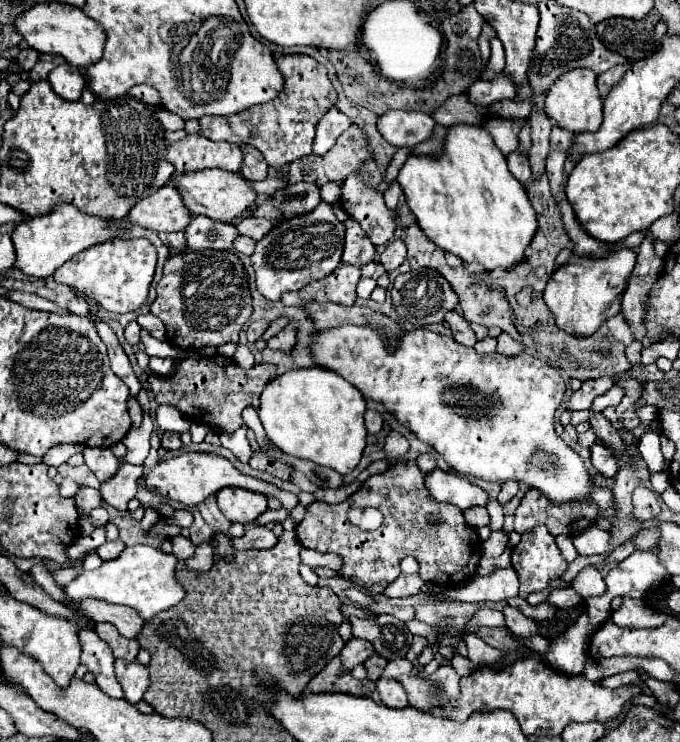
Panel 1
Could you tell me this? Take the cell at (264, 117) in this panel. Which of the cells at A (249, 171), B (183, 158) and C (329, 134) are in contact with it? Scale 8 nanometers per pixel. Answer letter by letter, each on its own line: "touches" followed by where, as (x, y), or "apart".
A: touches (258, 150)
B: touches (219, 140)
C: touches (317, 124)

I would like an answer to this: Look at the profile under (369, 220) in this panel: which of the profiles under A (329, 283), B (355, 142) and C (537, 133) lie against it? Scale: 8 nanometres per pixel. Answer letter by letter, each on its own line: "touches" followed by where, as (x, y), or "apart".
A: apart
B: touches (347, 176)
C: apart

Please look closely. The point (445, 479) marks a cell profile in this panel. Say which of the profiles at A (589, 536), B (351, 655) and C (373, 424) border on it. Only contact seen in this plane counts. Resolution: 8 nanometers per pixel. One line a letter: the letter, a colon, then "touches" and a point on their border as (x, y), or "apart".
A: apart
B: apart
C: apart

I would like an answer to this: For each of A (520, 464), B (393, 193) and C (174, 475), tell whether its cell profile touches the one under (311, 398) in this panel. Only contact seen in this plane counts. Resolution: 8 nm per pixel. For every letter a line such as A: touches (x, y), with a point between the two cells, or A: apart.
A: touches (344, 378)
B: apart
C: apart

